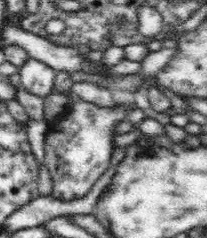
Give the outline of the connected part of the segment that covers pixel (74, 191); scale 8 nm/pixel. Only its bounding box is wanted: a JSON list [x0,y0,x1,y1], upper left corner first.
[45,90,127,202]

